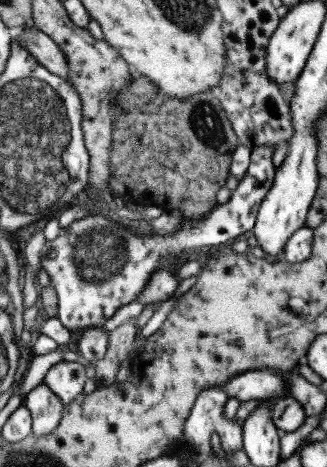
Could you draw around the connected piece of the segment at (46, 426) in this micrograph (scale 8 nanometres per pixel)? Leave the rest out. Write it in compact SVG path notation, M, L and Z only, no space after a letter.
M44 382L26 394L24 405L30 410L32 432L37 436L48 435L57 428L64 405Z

